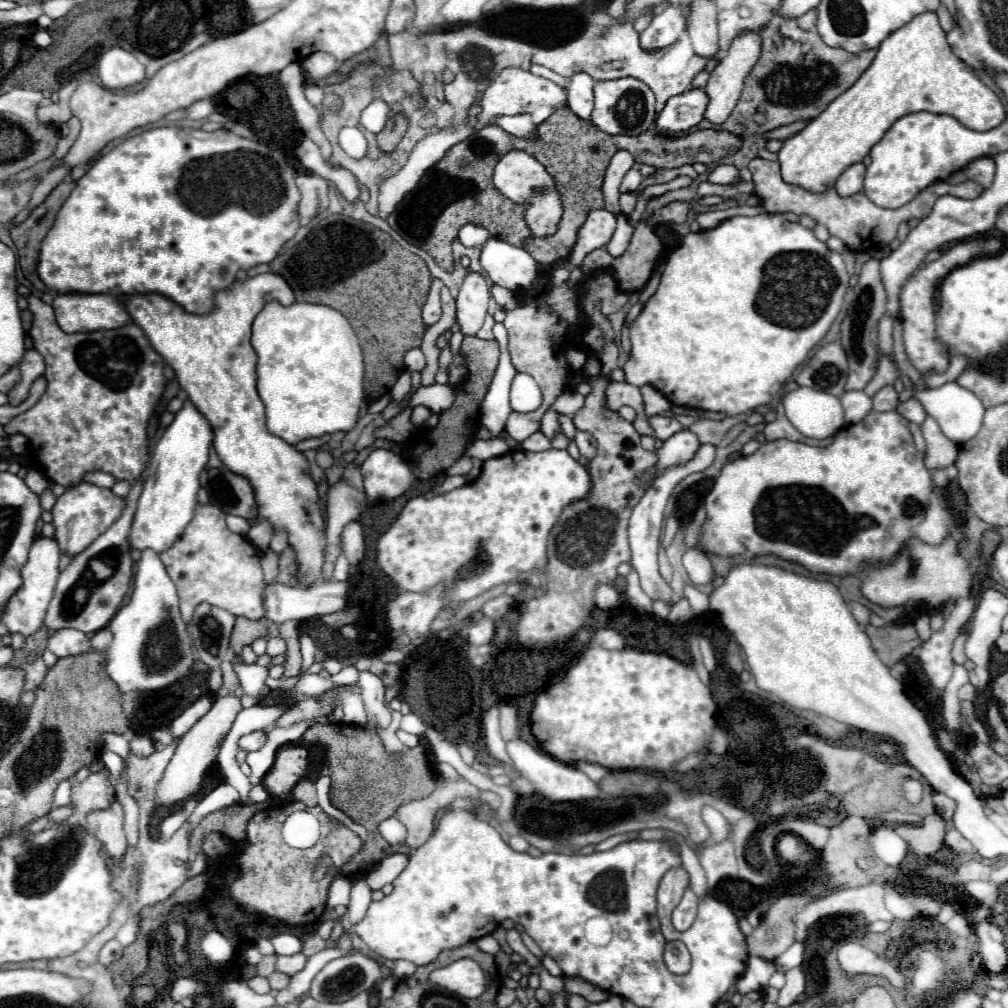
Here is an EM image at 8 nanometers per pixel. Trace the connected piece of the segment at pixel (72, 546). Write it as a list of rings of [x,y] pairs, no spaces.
[[[78,483],[74,487],[70,487],[64,495],[58,497],[52,515],[54,515],[54,525],[56,525],[56,539],[62,547],[62,553],[70,553],[70,555],[78,555],[78,551],[84,551],[102,531],[106,531],[106,527],[110,527],[110,523],[114,523],[114,519],[118,519],[118,515],[122,513],[124,507],[124,499],[116,497],[110,489],[102,489],[90,483]]]

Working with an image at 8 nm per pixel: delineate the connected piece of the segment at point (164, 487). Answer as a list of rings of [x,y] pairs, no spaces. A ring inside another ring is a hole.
[[[184,401],[184,407],[176,413],[170,427],[164,431],[162,439],[154,447],[144,489],[138,499],[134,523],[130,529],[130,545],[134,549],[150,547],[156,553],[172,547],[174,539],[182,535],[186,523],[190,523],[196,507],[196,495],[200,489],[200,473],[204,471],[212,447],[214,431],[210,421],[194,407],[192,401]]]

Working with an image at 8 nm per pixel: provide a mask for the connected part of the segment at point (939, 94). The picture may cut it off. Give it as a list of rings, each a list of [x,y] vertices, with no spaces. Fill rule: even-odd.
[[[922,13],[890,33],[860,79],[806,129],[784,141],[778,153],[782,179],[808,191],[824,191],[836,183],[846,167],[860,163],[894,121],[918,111],[950,115],[974,131],[990,131],[1006,119],[1000,97],[950,51],[934,13]]]

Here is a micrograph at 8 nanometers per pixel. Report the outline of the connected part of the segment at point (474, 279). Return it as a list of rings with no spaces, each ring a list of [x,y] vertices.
[[[468,271],[460,293],[456,297],[458,307],[458,323],[464,335],[476,335],[484,323],[490,301],[490,287],[480,273]]]

